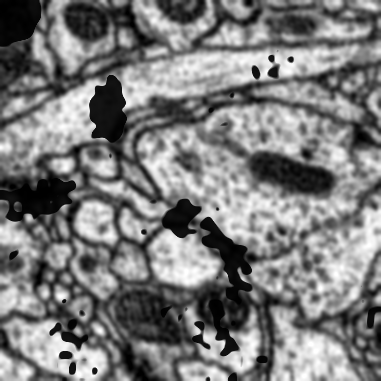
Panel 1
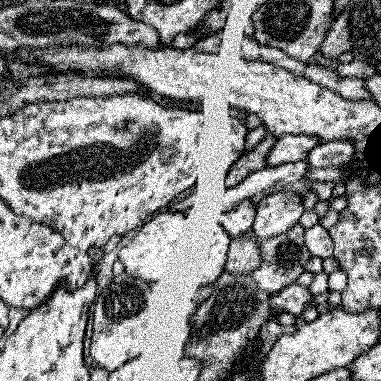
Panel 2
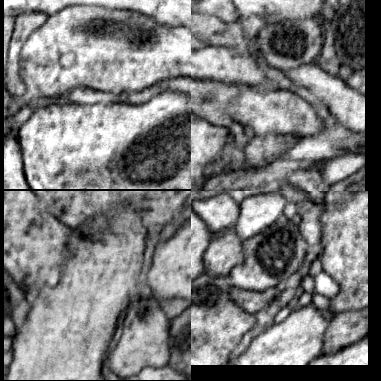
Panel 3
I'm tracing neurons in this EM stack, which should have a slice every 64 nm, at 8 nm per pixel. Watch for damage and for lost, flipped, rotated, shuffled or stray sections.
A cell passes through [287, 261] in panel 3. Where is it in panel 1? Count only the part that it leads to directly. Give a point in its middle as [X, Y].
[89, 265]

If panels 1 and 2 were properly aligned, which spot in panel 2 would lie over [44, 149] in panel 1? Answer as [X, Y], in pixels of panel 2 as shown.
[336, 139]

